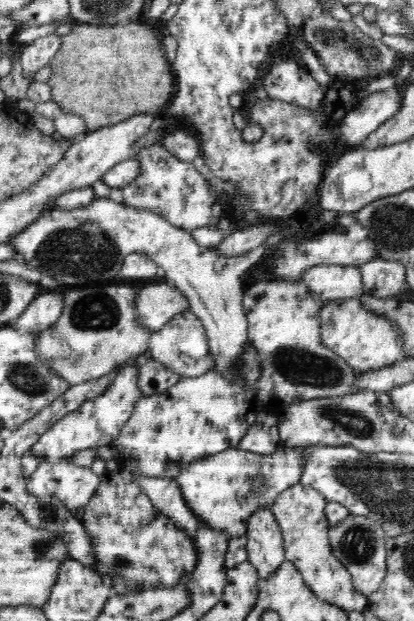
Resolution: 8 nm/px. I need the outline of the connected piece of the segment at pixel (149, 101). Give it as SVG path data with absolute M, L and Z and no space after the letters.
M138 21L114 26L75 22L71 32L62 36L61 41L57 53L49 63L52 72L48 84L52 90L52 100L67 113L81 115L87 121L87 132L115 125L123 119L129 119L131 115L155 113L165 105L165 101L171 99L175 85L173 73L163 57L161 40L148 25Z

